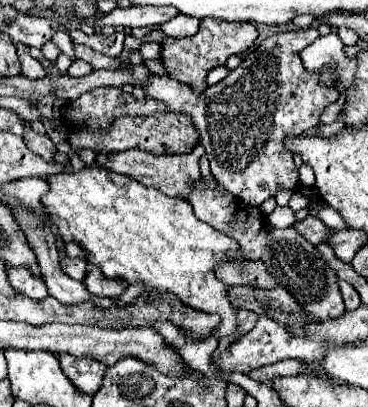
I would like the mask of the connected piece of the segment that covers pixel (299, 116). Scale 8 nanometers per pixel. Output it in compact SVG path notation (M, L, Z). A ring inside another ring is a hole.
M311 26L265 38L227 78L205 88L199 98L191 86L169 76L153 76L145 84L147 96L169 102L169 110L177 114L191 116L199 132L199 144L203 144L207 152L211 174L249 206L261 206L269 196L275 196L279 188L297 186L299 172L293 164L293 154L283 146L283 138L303 134L311 126L317 126L325 106L339 98L337 90L319 86L317 76L307 74L301 66L299 52L317 36L317 28Z

